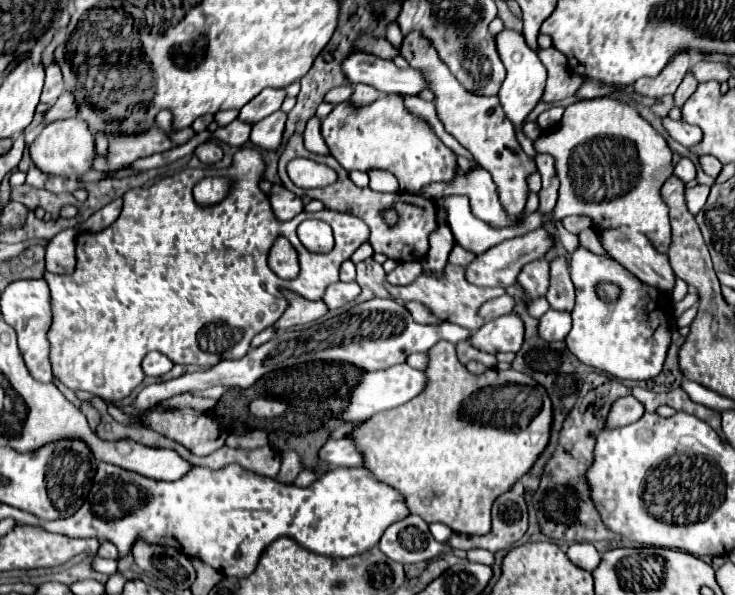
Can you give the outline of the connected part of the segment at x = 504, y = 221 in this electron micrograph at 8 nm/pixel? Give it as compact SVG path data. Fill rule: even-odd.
M472 168L470 174L456 176L456 180L450 184L430 184L418 192L418 196L432 198L432 200L452 196L452 194L466 194L472 204L472 214L496 230L518 226L526 218L526 212L518 216L506 212L506 208L500 202L498 188L492 176L484 168Z

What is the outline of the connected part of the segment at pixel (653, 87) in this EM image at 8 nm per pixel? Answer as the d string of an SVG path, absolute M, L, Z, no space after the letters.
M682 50L680 54L672 56L672 62L668 62L662 72L654 78L640 78L634 82L634 92L648 98L662 98L666 94L674 94L678 84L682 82L686 70L690 68L690 50Z

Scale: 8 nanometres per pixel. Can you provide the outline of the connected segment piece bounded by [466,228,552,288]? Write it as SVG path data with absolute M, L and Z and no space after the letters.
M544 228L532 230L532 232L524 234L524 236L516 236L516 238L504 240L504 242L492 246L490 250L486 250L484 254L476 256L466 266L466 280L474 282L476 286L502 286L502 288L512 286L516 276L520 274L522 266L532 262L532 260L542 258L550 248L552 248L552 238L548 238L548 234L544 234Z

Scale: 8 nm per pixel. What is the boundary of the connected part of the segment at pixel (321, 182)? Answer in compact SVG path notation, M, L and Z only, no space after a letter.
M296 158L288 164L290 180L300 188L322 188L336 182L336 172L314 160Z

